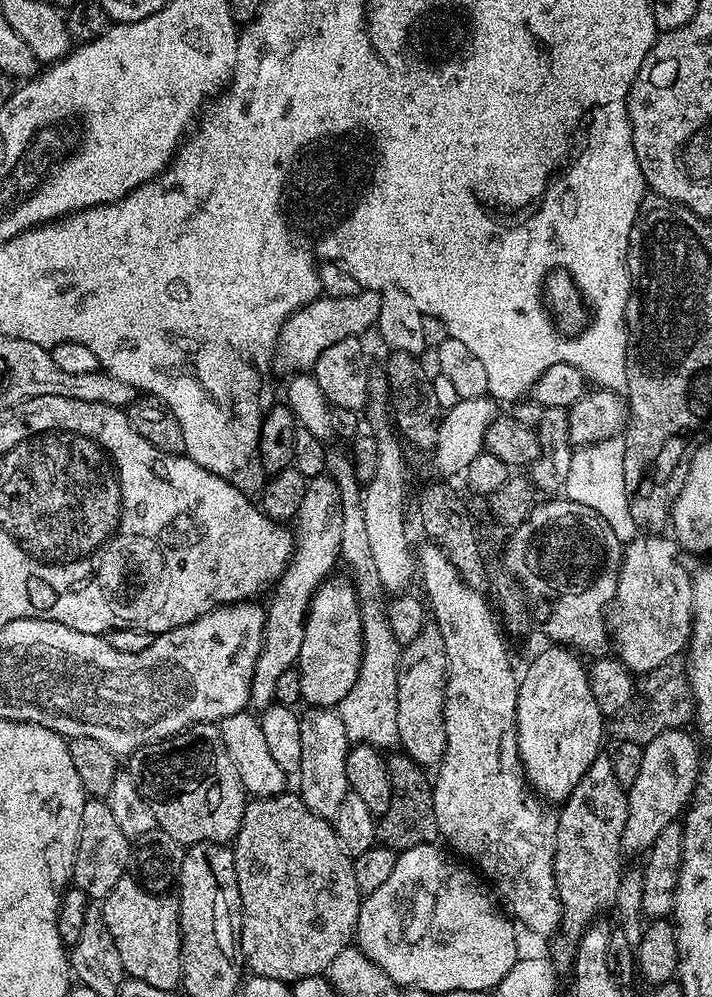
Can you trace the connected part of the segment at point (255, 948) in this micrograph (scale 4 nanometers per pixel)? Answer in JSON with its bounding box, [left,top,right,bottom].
[234,810,362,980]

